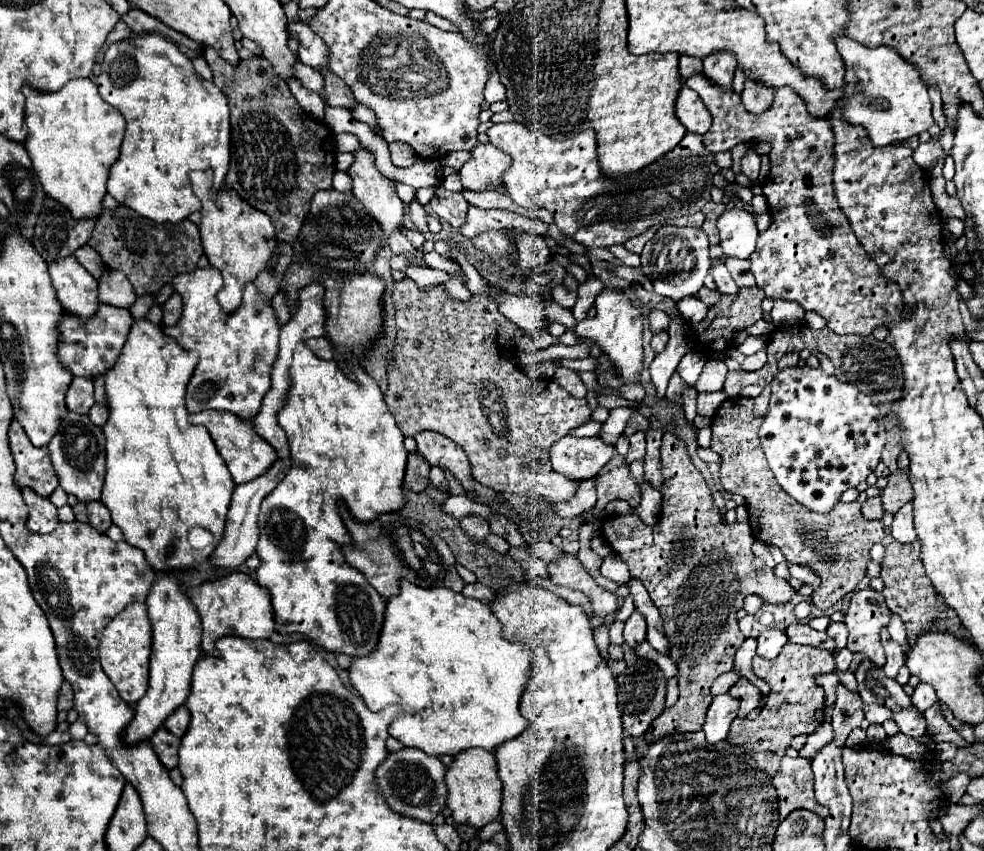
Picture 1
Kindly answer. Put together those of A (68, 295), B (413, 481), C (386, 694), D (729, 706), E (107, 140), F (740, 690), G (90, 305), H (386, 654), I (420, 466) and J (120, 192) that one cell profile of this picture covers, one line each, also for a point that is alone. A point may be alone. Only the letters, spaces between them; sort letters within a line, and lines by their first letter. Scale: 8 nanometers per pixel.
A G
B I
C H
D
E
F
J

